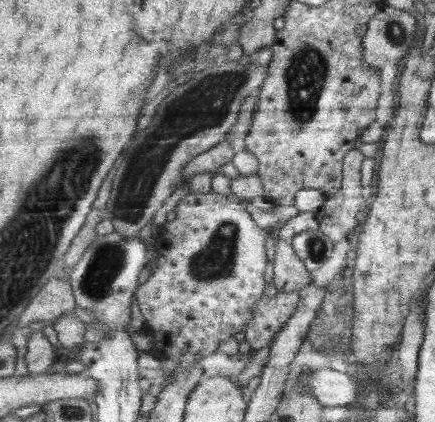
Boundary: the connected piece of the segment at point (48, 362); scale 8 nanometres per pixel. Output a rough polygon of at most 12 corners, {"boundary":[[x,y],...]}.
{"boundary":[[33,330],[26,364],[31,375],[47,373],[58,360],[53,342]]}

